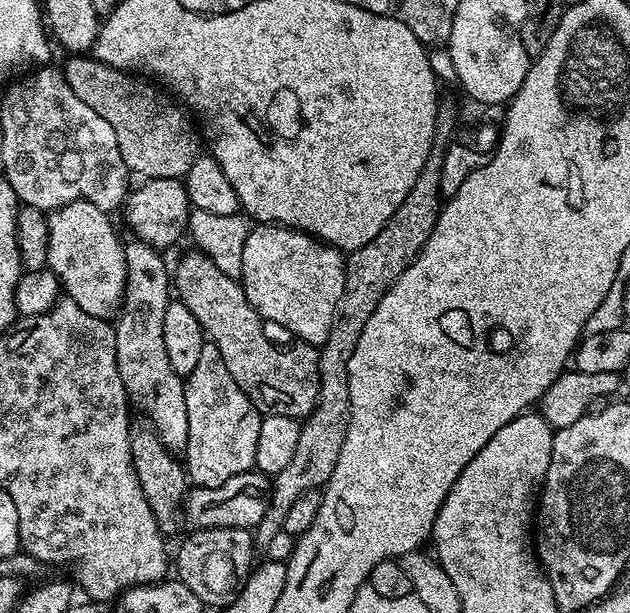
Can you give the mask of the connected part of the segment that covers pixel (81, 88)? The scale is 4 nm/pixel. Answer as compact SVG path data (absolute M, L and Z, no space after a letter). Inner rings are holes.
M89 55L67 58L61 67L65 80L75 95L115 130L119 153L130 174L182 180L202 150L200 132L188 112L166 90L142 76L117 70Z

